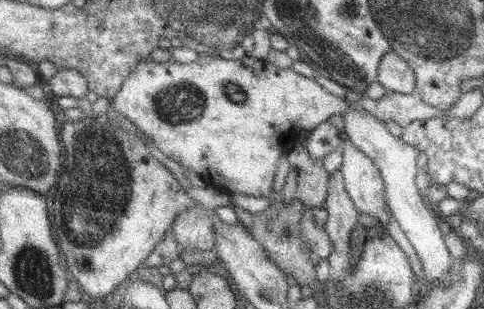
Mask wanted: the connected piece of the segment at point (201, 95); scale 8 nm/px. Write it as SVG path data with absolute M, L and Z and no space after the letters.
M201 55L194 63L156 63L146 60L133 71L124 87L112 99L115 109L139 128L166 157L183 169L200 174L206 185L228 189L230 193L268 197L274 191L274 177L278 164L293 149L302 131L309 132L332 115L344 115L350 107L358 106L382 121L394 121L405 128L412 122L439 117L443 113L424 103L416 94L404 95L387 92L380 100L358 96L356 105L347 99L330 95L322 85L311 77L298 75L294 69L279 69L266 59L244 56L236 61Z

